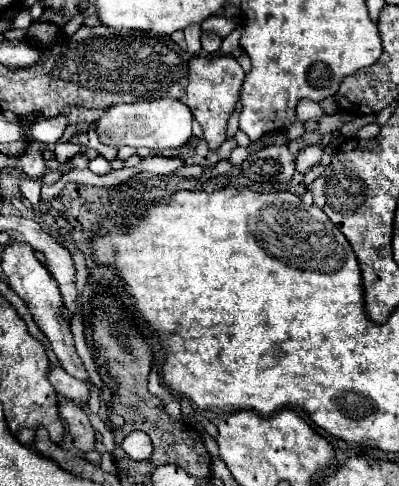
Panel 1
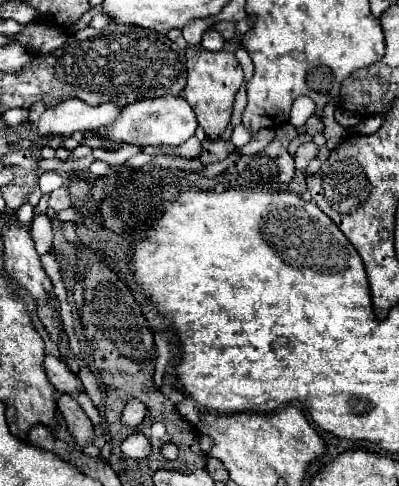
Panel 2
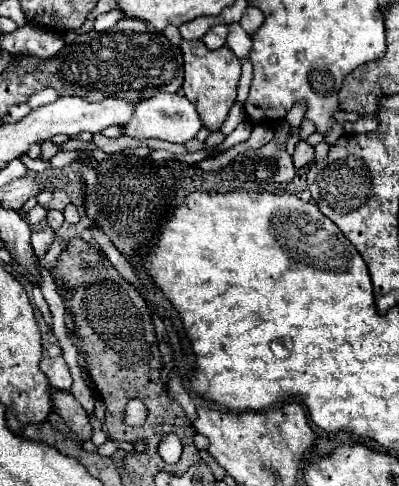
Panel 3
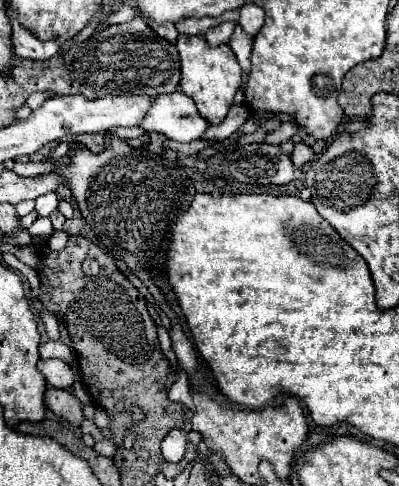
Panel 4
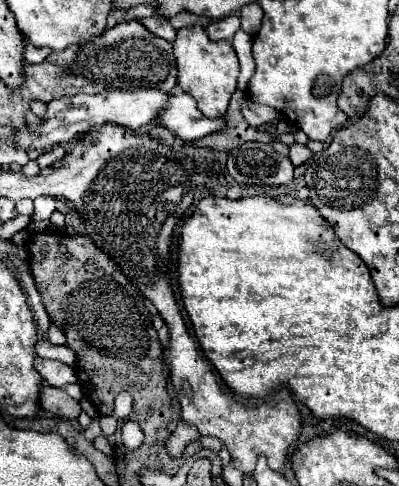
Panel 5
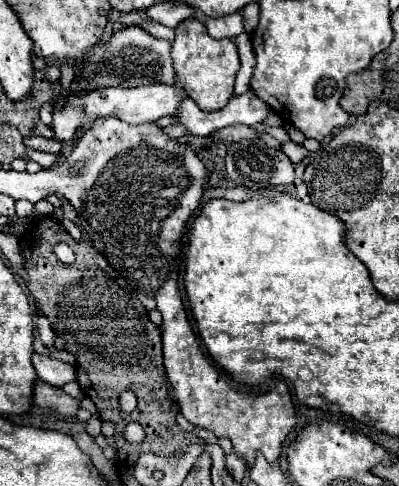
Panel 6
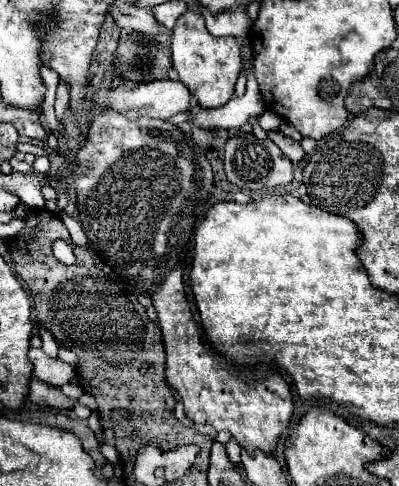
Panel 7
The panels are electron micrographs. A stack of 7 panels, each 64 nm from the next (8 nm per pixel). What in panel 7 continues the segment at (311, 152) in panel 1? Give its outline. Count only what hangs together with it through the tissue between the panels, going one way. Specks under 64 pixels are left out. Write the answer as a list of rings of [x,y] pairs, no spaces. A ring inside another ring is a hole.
[[[268,132],[270,134],[270,138],[272,138],[272,142],[276,142],[276,146],[294,162],[294,164],[298,164],[302,158],[304,158],[304,148],[298,144],[298,142],[294,142],[292,138],[288,138],[288,136],[284,136],[284,134],[278,134],[278,132]]]

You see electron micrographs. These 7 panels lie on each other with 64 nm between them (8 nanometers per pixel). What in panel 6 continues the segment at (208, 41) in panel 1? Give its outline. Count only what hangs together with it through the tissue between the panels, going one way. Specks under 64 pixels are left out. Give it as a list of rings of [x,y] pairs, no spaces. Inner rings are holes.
[[[238,12],[222,18],[208,18],[206,28],[212,38],[230,38],[230,40],[234,40],[240,32],[244,32],[242,16]]]

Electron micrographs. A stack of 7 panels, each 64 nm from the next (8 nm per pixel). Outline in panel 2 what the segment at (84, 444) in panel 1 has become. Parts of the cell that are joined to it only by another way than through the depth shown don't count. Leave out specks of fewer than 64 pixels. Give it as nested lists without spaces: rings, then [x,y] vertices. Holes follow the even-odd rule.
[[[60,394],[58,398],[58,412],[64,416],[70,434],[74,436],[78,446],[88,446],[94,440],[94,426],[90,422],[90,418],[84,414],[84,410],[78,406],[78,402],[68,396],[68,394]]]

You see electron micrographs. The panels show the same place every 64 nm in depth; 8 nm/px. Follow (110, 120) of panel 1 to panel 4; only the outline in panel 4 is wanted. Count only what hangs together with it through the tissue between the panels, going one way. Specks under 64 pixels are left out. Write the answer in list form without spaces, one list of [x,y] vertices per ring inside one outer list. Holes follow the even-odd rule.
[[[172,92],[164,96],[156,96],[152,108],[140,122],[140,128],[150,134],[164,134],[168,140],[176,142],[192,142],[198,140],[208,122],[196,110],[196,104],[184,92]]]

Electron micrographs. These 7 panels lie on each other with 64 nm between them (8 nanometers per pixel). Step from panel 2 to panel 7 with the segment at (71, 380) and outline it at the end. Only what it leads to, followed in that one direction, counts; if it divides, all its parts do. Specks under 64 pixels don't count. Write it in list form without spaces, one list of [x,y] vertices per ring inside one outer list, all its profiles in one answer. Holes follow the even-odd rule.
[[[32,348],[28,356],[34,364],[34,376],[50,386],[60,388],[68,384],[72,378],[76,378],[76,370],[70,364],[62,362],[60,358],[50,358],[42,350],[36,350],[36,348]]]

